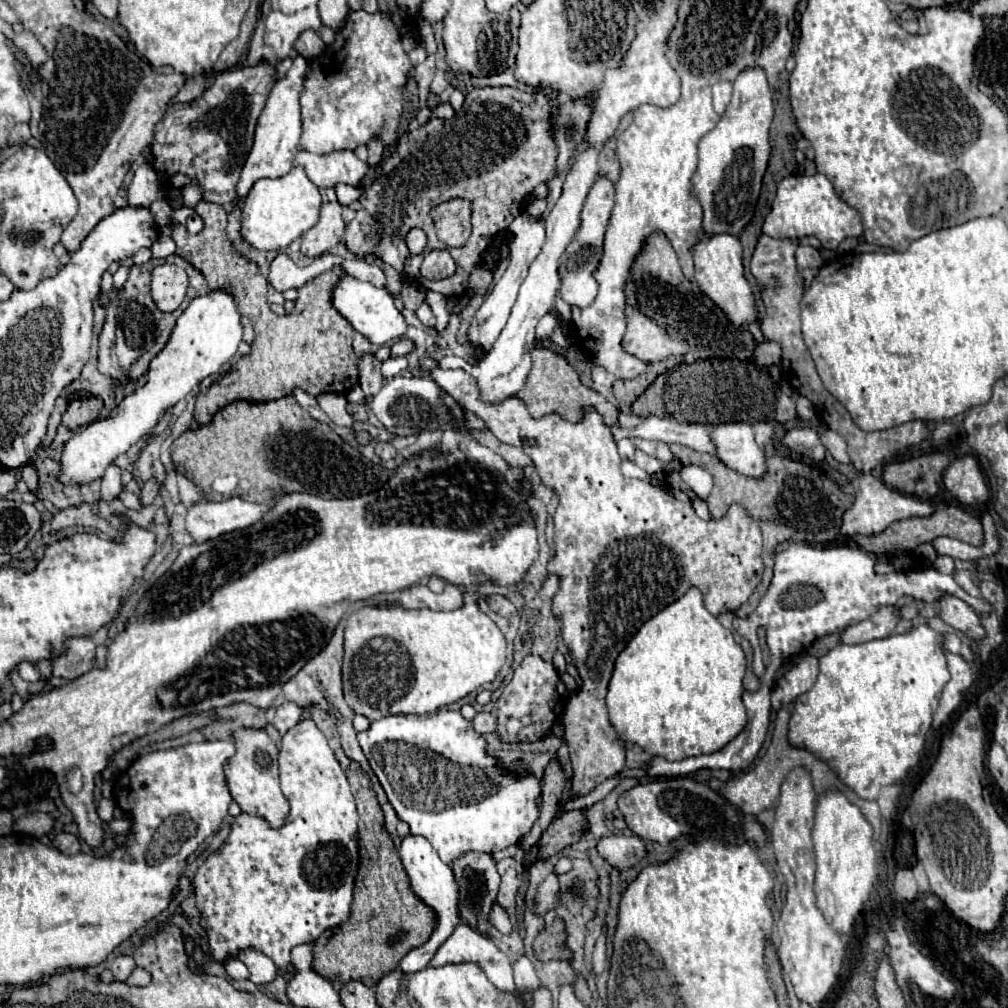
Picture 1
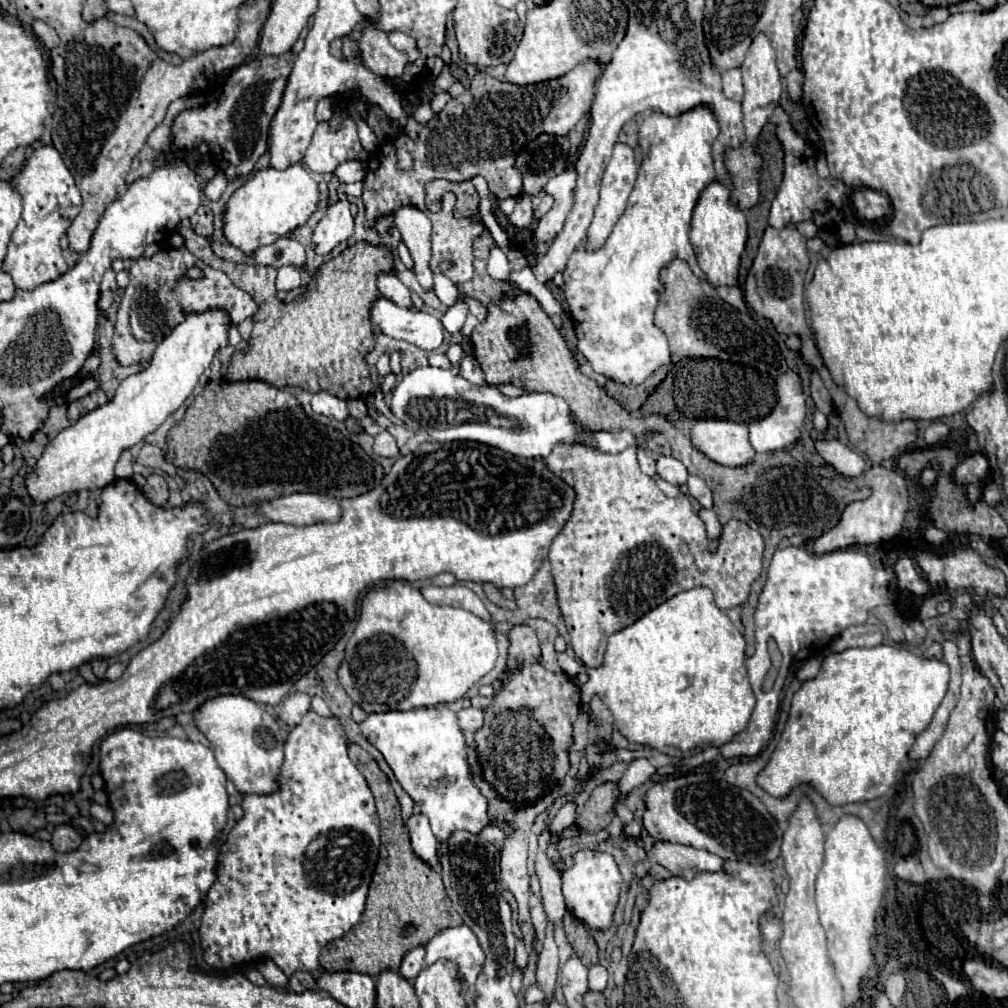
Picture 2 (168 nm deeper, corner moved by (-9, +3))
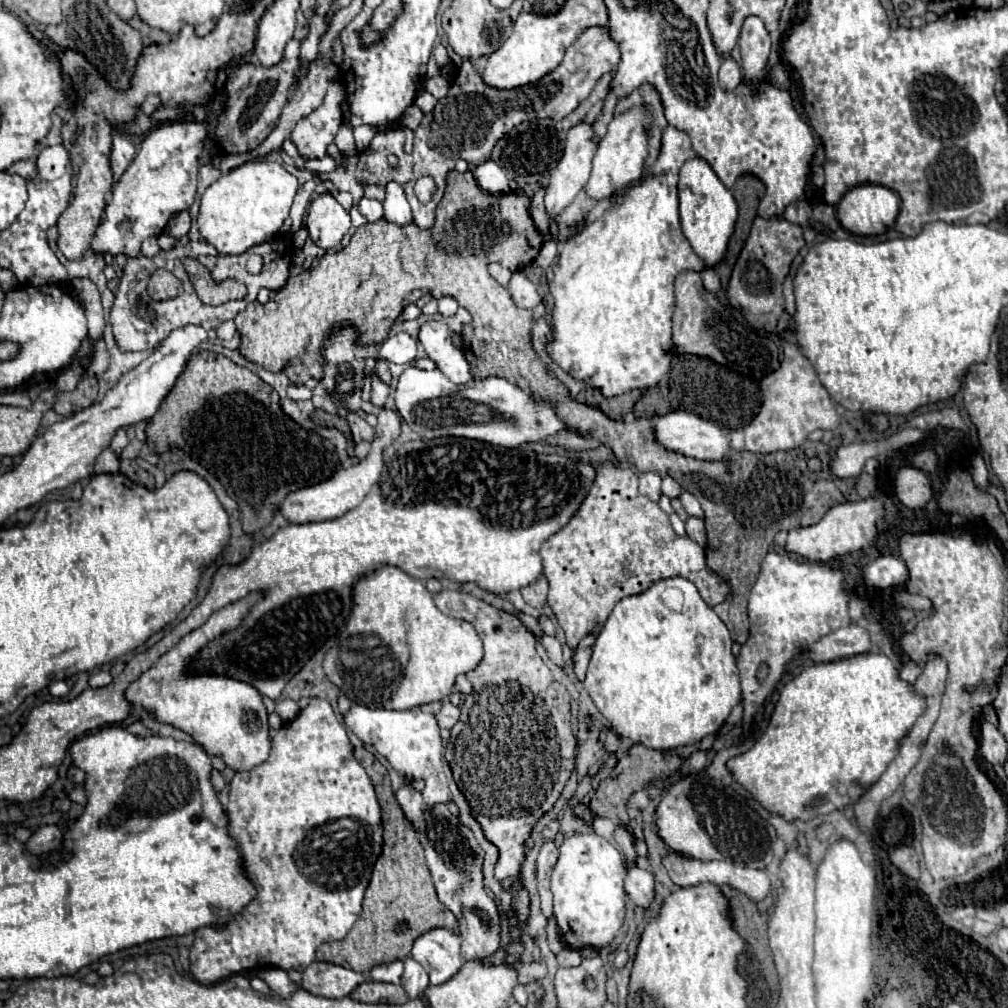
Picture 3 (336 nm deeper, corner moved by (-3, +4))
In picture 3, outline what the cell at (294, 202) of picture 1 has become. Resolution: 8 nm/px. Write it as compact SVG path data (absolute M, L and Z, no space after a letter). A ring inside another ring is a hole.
M248 161L216 183L212 183L200 201L198 229L202 237L226 255L242 255L254 245L262 245L274 239L284 225L292 201L298 191L298 179L284 165L270 161Z

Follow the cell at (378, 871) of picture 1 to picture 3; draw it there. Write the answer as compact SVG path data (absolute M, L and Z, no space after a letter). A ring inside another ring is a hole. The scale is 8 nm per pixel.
M364 747L354 749L354 757L366 769L376 789L376 797L382 809L384 845L382 845L382 855L374 865L372 879L362 901L362 913L358 917L358 923L354 923L346 939L324 943L316 951L316 959L340 967L350 967L352 971L366 975L376 965L392 963L396 959L406 959L410 955L414 939L434 927L450 927L452 931L456 931L458 919L454 919L454 913L442 907L442 903L438 901L430 871L426 867L426 859L422 855L422 845L418 843L416 831L410 827L410 823L406 823L406 817L398 807L386 767Z

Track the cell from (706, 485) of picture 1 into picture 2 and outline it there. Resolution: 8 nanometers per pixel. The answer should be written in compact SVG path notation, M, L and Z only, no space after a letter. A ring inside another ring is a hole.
M690 476L688 478L688 492L692 498L698 500L698 504L702 508L712 508L712 492L710 488L706 486L706 482L698 476Z

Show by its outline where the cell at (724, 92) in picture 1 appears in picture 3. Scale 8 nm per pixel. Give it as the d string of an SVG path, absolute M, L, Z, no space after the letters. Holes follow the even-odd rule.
M724 59L720 67L720 87L724 91L734 91L742 83L742 71L734 59Z

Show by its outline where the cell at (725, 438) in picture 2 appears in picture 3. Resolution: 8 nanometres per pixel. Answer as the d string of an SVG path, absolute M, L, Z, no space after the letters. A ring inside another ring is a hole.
M672 411L672 413L666 413L664 417L660 417L656 421L656 435L658 435L658 443L662 443L666 449L678 451L678 453L682 453L686 457L694 457L694 459L722 461L730 453L730 439L728 439L726 431L718 423L706 421L688 411Z

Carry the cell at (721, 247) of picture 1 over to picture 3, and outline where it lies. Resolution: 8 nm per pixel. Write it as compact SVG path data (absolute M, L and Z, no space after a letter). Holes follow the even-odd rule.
M696 157L692 161L686 161L680 171L678 199L684 237L690 241L694 253L704 261L706 267L716 267L726 253L728 239L734 233L734 223L738 217L738 205L732 193L714 175L710 165L704 159Z

